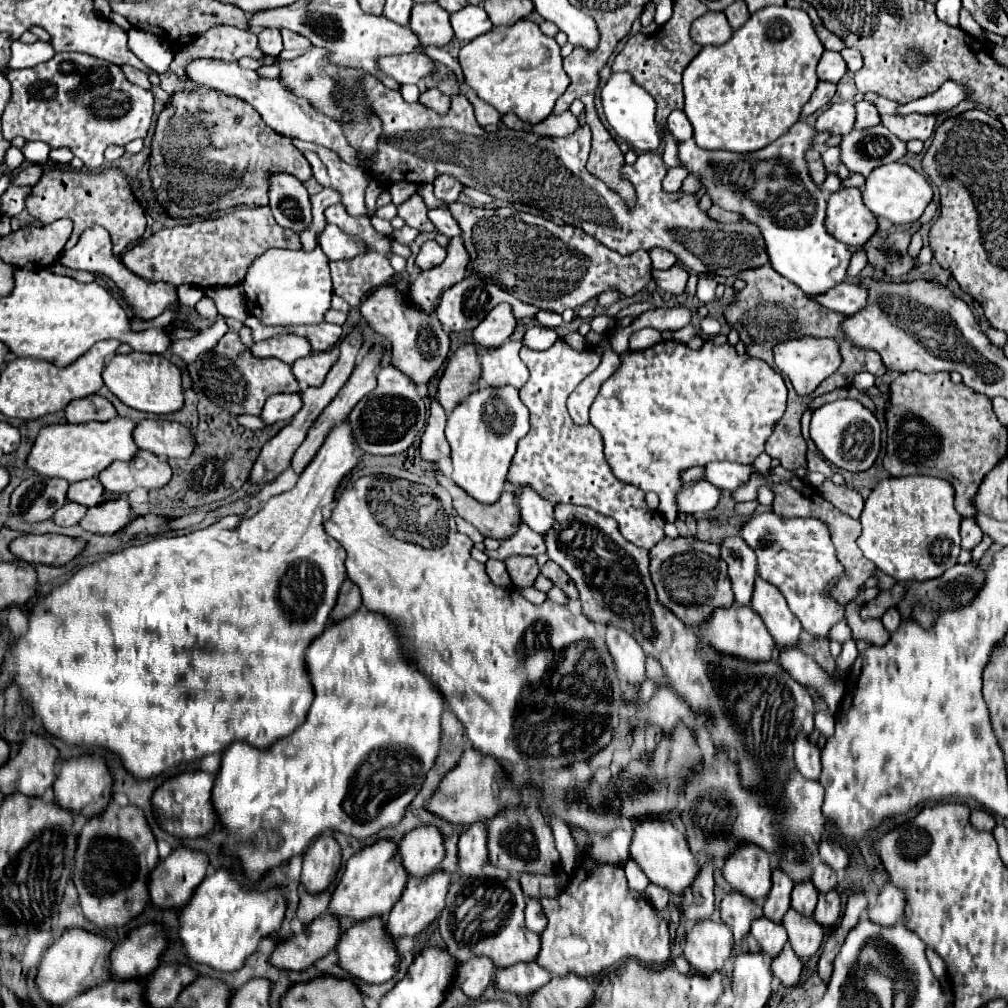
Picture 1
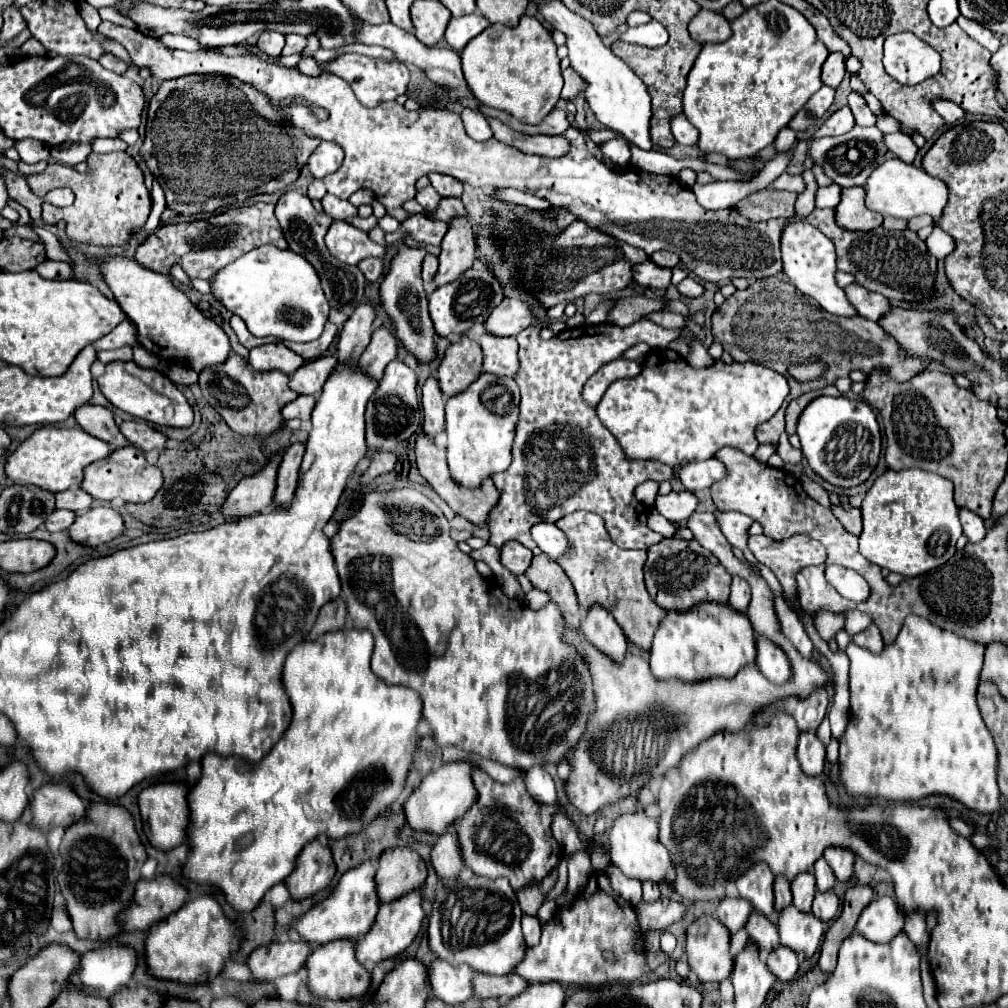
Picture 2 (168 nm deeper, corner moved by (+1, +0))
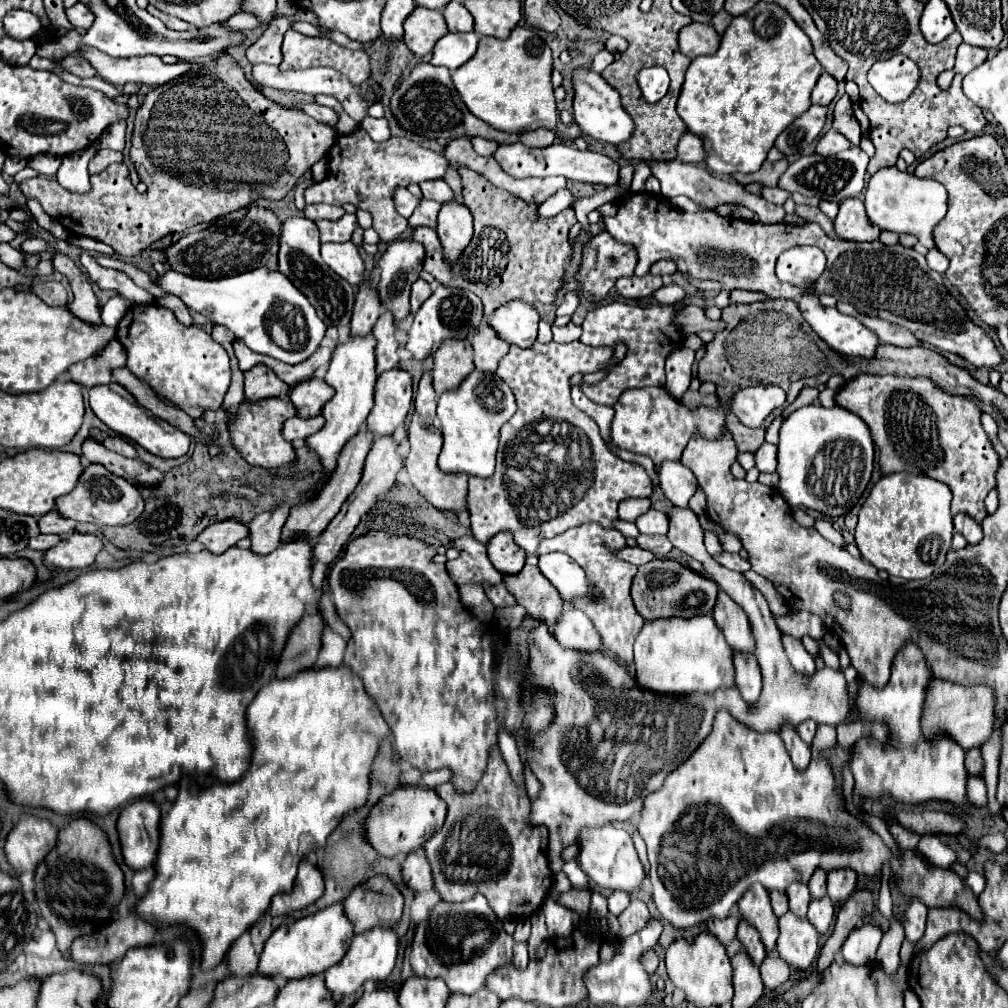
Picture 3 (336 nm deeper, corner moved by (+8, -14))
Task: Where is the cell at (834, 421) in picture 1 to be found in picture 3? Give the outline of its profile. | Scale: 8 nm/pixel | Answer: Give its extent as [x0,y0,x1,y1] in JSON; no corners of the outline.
[777,404,873,518]

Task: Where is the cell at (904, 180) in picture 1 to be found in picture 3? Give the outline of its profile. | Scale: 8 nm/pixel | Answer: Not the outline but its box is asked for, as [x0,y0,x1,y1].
[865,166,947,248]

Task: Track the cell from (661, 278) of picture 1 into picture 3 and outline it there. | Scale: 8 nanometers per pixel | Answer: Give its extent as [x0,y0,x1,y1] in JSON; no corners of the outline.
[617,276,663,300]

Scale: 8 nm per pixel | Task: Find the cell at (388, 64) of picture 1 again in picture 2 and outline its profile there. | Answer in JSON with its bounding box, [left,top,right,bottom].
[322,54,410,108]

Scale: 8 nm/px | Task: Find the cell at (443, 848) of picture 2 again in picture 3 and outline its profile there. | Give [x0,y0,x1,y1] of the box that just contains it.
[401,848,433,892]

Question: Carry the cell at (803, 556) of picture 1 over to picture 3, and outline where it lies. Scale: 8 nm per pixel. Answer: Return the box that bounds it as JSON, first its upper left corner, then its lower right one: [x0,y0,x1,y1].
[717,552,751,572]

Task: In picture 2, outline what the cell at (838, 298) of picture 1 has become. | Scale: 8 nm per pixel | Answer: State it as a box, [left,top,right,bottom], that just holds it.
[844,284,894,322]

